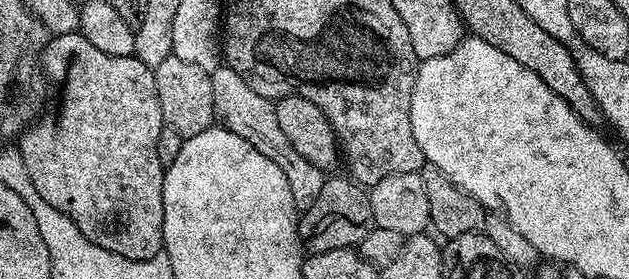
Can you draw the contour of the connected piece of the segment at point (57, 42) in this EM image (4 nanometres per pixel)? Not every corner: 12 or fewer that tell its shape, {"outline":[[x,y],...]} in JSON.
{"outline":[[52,35],[59,117],[17,147],[98,248],[163,251],[152,68]]}

